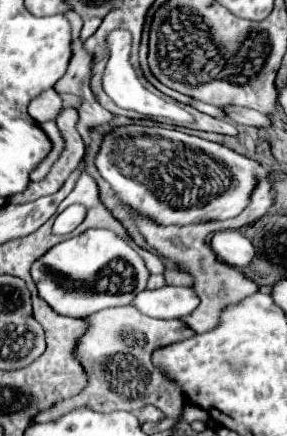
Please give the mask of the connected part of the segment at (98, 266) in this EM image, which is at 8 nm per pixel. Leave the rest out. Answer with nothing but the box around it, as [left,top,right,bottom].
[30,230,150,318]

